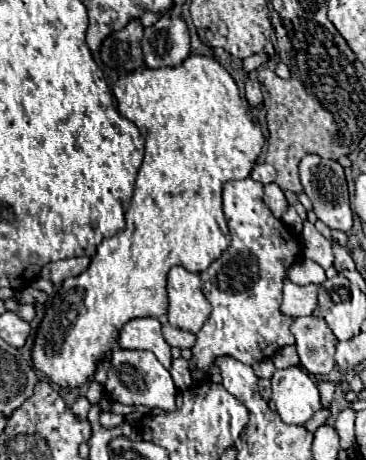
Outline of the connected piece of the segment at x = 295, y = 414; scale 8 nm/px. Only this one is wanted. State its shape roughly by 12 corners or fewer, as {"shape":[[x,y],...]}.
{"shape":[[277,369],[273,401],[285,423],[305,425],[319,391],[299,369]]}

